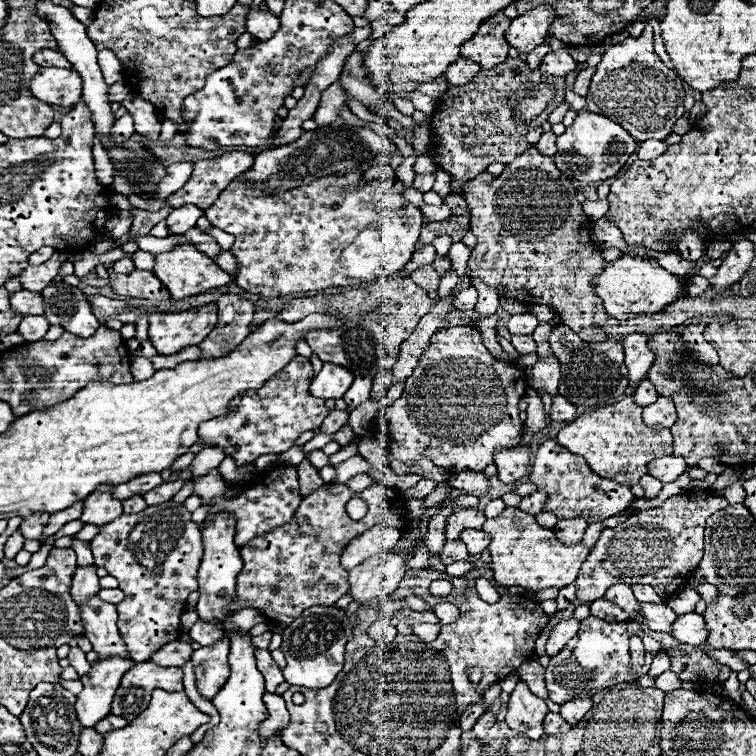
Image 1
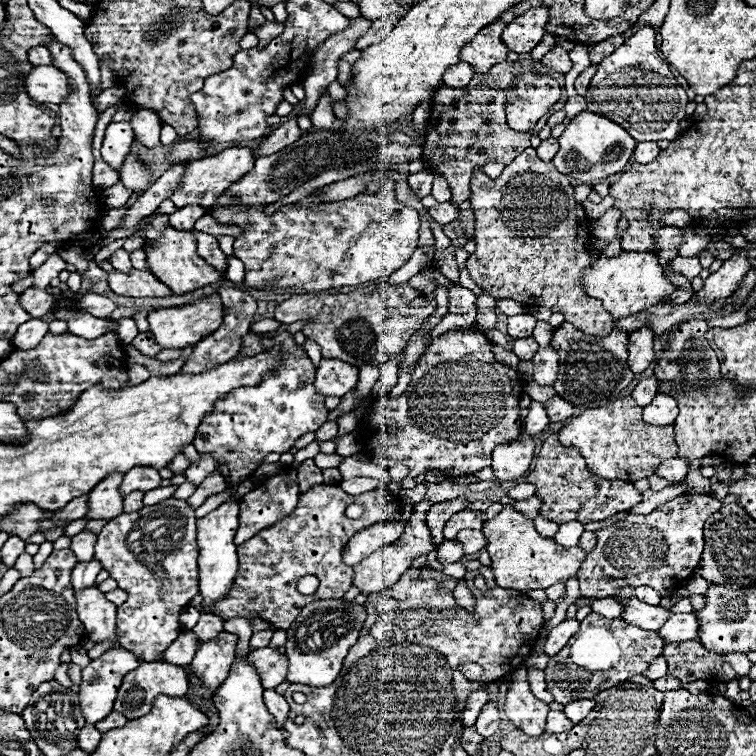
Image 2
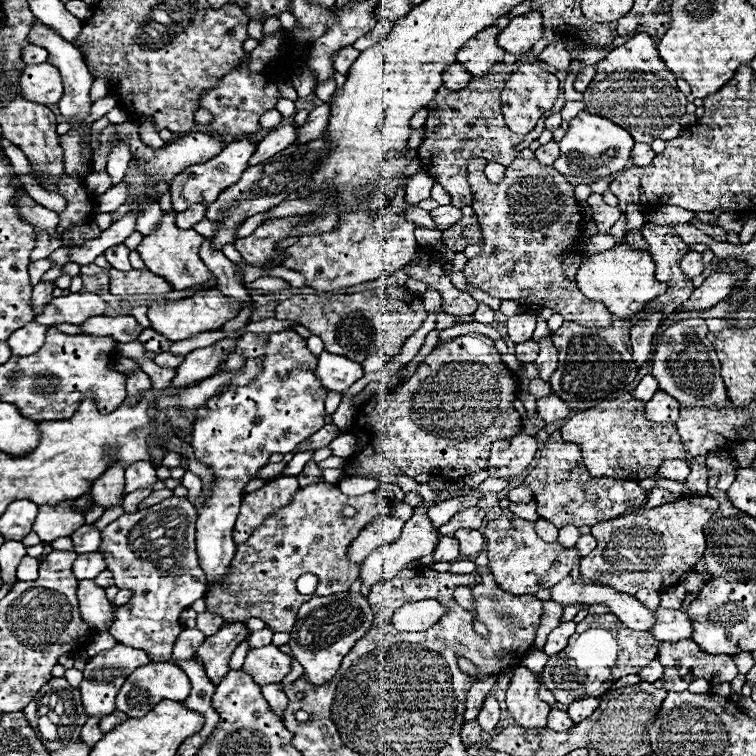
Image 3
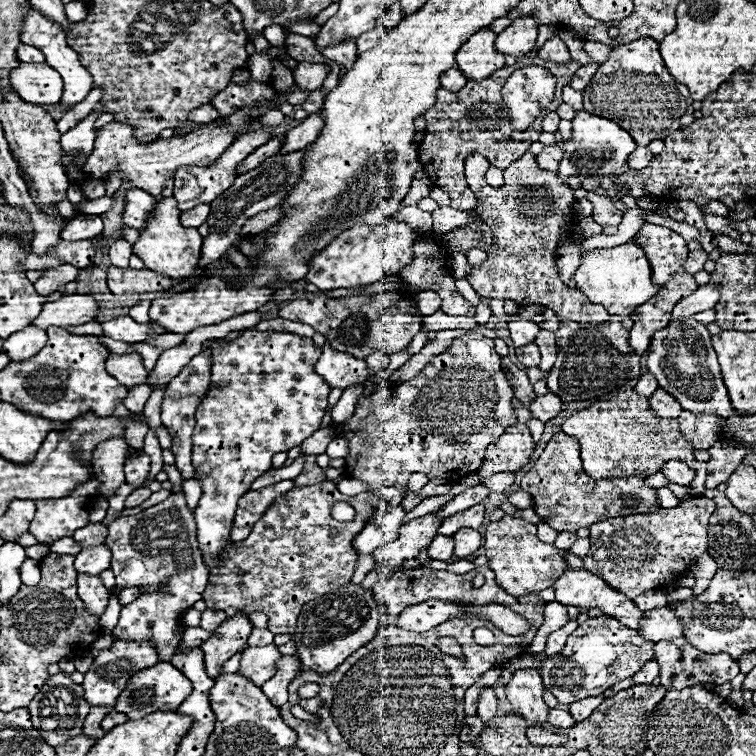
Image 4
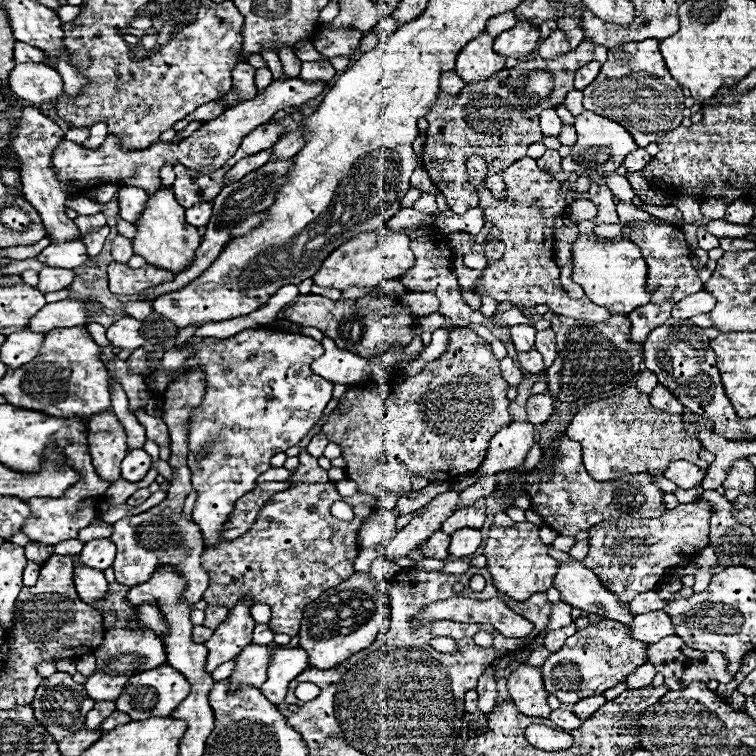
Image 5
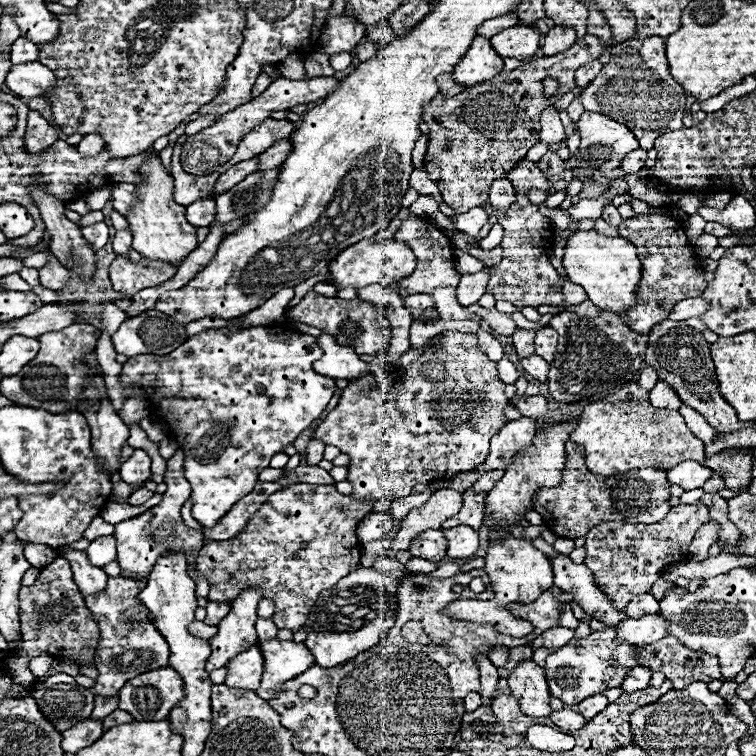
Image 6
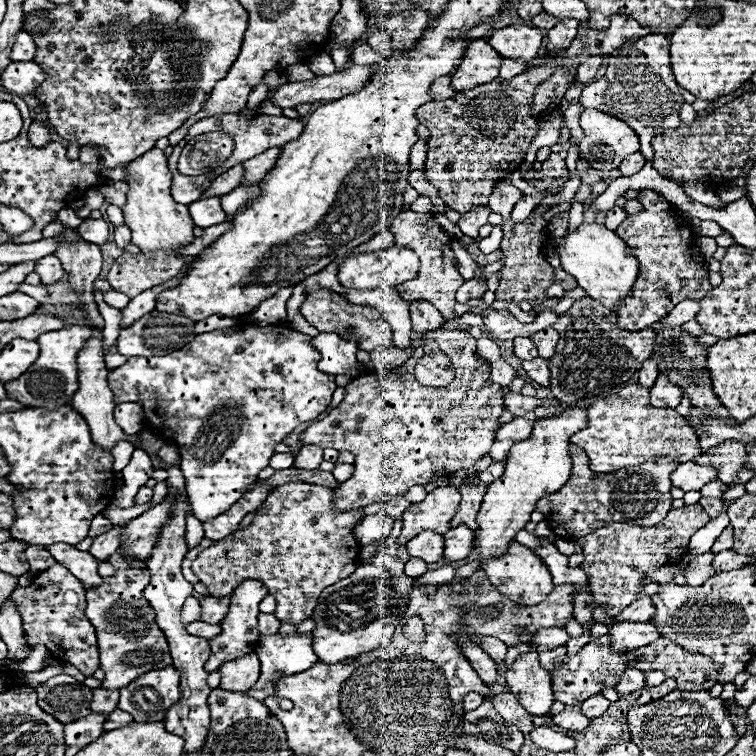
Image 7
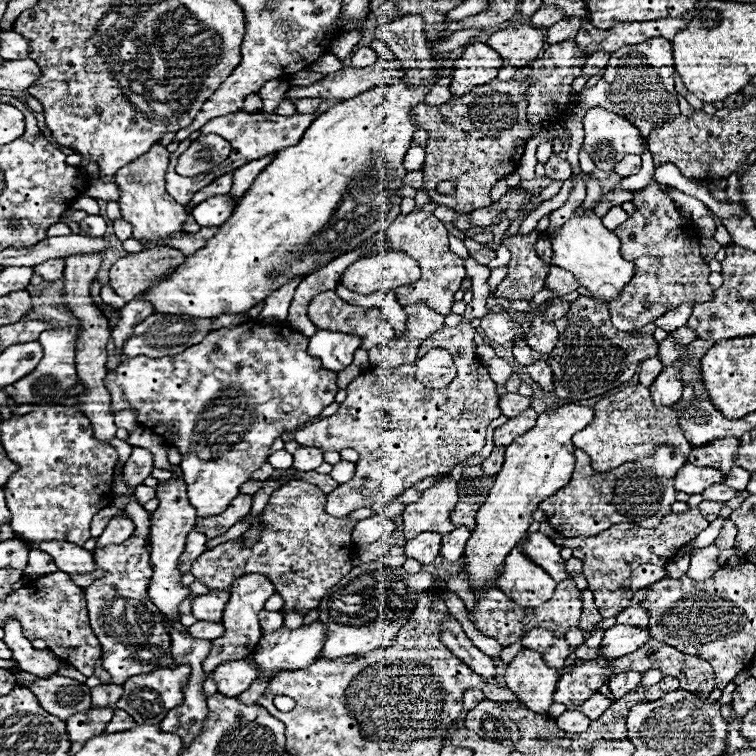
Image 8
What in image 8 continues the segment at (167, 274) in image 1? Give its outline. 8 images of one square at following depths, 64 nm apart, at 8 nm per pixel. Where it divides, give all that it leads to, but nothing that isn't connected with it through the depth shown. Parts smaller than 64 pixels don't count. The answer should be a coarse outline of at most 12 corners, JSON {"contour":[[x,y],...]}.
{"contour":[[168,150],[122,166],[122,218],[138,242],[184,232],[186,206],[166,192]]}

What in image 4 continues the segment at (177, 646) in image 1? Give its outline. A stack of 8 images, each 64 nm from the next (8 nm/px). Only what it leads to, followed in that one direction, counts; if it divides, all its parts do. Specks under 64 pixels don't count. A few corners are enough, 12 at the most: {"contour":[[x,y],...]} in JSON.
{"contour":[[184,630],[182,648],[198,648],[210,634],[206,630]]}

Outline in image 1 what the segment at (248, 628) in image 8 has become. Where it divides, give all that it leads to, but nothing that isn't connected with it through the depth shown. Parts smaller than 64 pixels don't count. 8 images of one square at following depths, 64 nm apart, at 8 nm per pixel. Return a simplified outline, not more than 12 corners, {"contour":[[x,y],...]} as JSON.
{"contour":[[228,638],[192,652],[196,690],[210,700],[228,680]]}

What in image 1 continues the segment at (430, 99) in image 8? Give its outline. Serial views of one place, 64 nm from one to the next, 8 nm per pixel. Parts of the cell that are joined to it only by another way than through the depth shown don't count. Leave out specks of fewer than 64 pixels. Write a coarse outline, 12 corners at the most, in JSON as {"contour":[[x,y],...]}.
{"contour":[[460,56],[448,66],[446,78],[452,86],[474,80],[480,66]]}

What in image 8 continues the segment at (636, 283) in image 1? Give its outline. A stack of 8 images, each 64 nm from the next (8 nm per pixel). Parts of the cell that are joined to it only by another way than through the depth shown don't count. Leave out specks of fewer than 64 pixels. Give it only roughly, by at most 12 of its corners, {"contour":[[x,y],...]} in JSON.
{"contour":[[598,216],[552,236],[552,264],[612,302],[634,276]]}

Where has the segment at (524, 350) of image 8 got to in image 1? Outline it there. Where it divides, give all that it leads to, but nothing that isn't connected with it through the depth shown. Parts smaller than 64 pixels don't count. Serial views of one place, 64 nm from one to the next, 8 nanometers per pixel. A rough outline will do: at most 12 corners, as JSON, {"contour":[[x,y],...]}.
{"contour":[[534,314],[510,316],[510,334],[532,334],[540,322]]}

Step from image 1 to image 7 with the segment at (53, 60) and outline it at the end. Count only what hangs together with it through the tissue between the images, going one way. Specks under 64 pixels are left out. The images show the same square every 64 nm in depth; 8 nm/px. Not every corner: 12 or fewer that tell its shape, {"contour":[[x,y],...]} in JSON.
{"contour":[[26,32],[16,36],[12,62],[26,62],[36,56],[34,38]]}

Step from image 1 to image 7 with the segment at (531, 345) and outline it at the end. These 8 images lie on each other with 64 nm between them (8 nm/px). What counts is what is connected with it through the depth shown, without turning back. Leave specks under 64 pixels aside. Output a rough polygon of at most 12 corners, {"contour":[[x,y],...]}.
{"contour":[[532,358],[522,362],[526,374],[540,386],[550,384],[548,360]]}

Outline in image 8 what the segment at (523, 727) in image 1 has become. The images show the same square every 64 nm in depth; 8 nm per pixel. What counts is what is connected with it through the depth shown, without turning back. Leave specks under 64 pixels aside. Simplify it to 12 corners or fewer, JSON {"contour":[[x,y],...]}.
{"contour":[[522,650],[504,674],[508,688],[536,714],[548,714],[560,670]]}

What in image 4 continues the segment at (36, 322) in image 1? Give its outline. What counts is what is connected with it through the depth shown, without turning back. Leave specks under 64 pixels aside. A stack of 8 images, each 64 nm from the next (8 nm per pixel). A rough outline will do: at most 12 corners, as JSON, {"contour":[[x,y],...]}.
{"contour":[[30,324],[8,336],[10,360],[28,360],[44,348],[46,332]]}

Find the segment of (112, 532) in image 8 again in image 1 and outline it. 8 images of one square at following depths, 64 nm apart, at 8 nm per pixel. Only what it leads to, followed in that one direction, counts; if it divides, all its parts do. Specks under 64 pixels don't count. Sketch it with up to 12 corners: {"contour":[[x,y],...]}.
{"contour":[[96,566],[78,568],[72,600],[82,606],[98,590]]}

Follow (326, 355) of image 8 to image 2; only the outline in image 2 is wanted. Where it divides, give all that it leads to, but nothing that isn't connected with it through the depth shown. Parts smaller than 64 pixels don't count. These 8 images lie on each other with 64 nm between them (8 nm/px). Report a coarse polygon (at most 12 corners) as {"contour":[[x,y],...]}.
{"contour":[[322,358],[314,388],[344,396],[358,382],[358,368]]}

